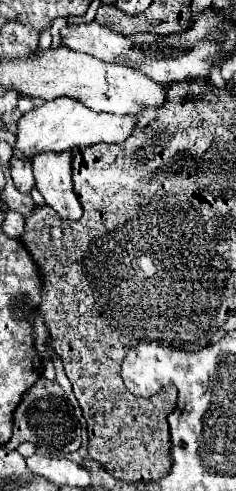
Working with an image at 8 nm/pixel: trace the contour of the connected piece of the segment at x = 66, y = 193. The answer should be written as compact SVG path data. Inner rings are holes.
M40 152L32 160L34 178L48 206L62 218L78 220L82 206L72 188L72 152Z

